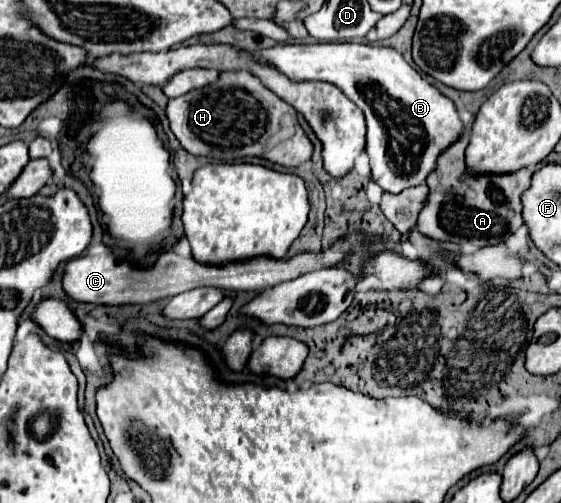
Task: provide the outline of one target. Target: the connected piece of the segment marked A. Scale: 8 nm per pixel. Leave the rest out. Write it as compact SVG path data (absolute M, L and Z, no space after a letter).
M462 136L438 158L436 170L426 180L430 196L418 216L416 228L436 242L464 244L468 240L474 244L494 244L500 242L506 234L516 232L524 224L520 216L520 194L530 186L532 168L502 176L470 176L466 178L466 182L460 182L460 176L466 172L466 144L468 138Z

